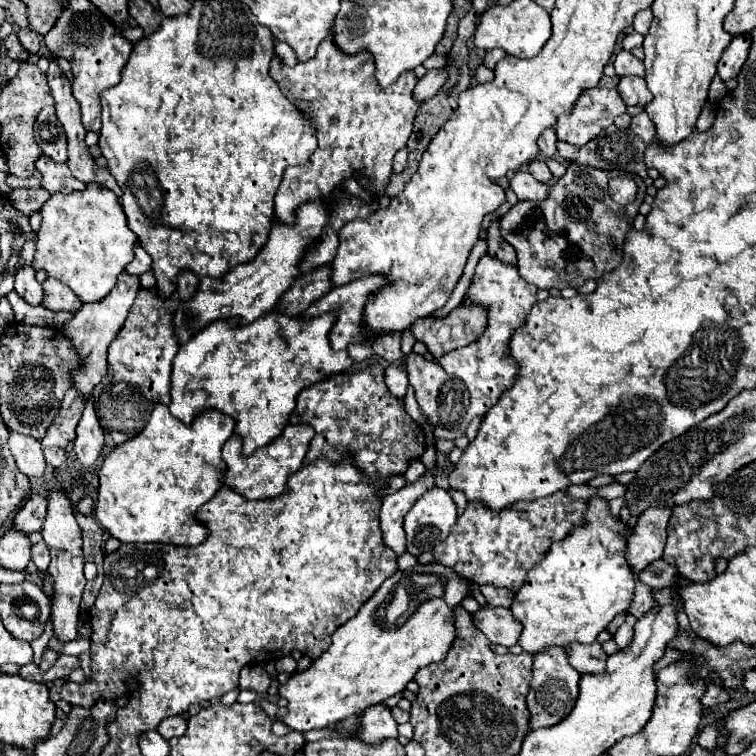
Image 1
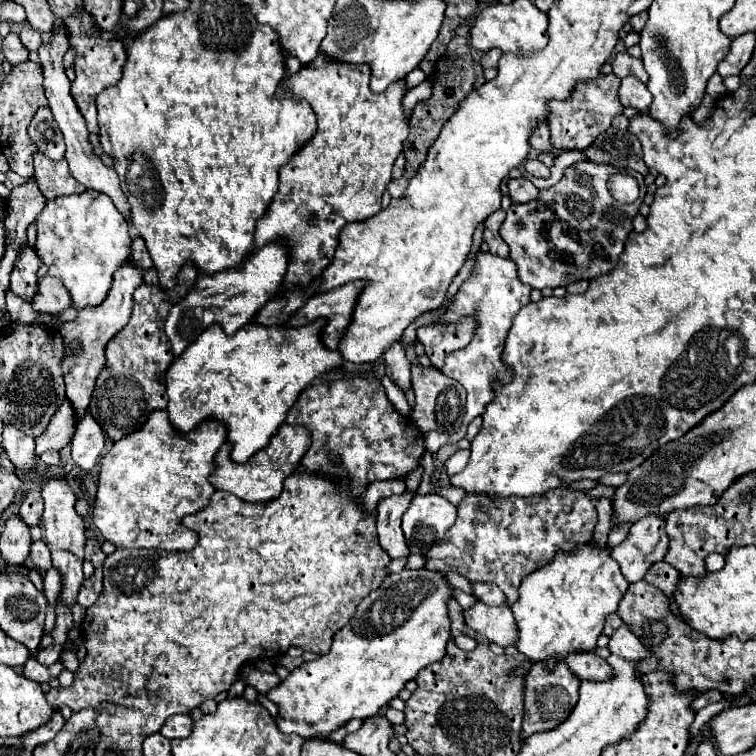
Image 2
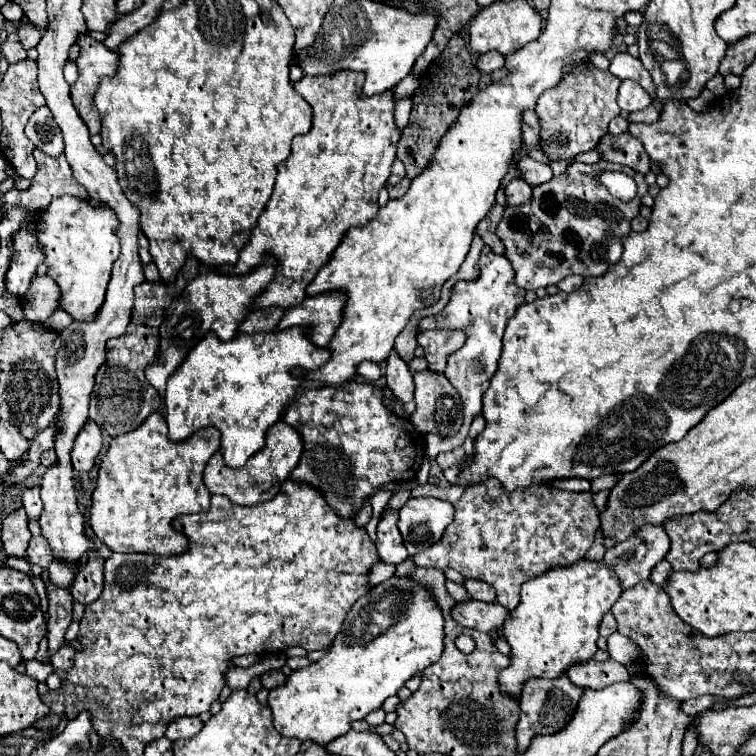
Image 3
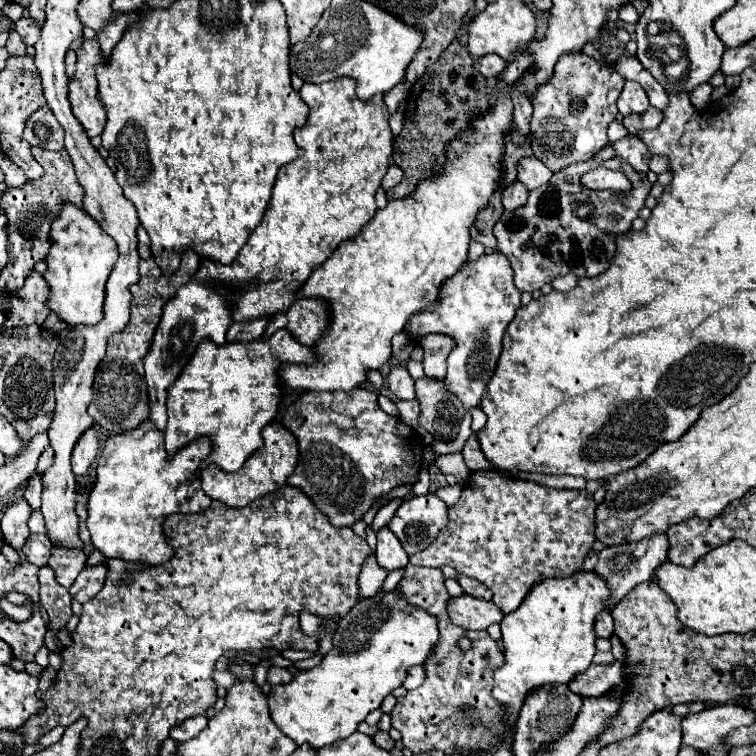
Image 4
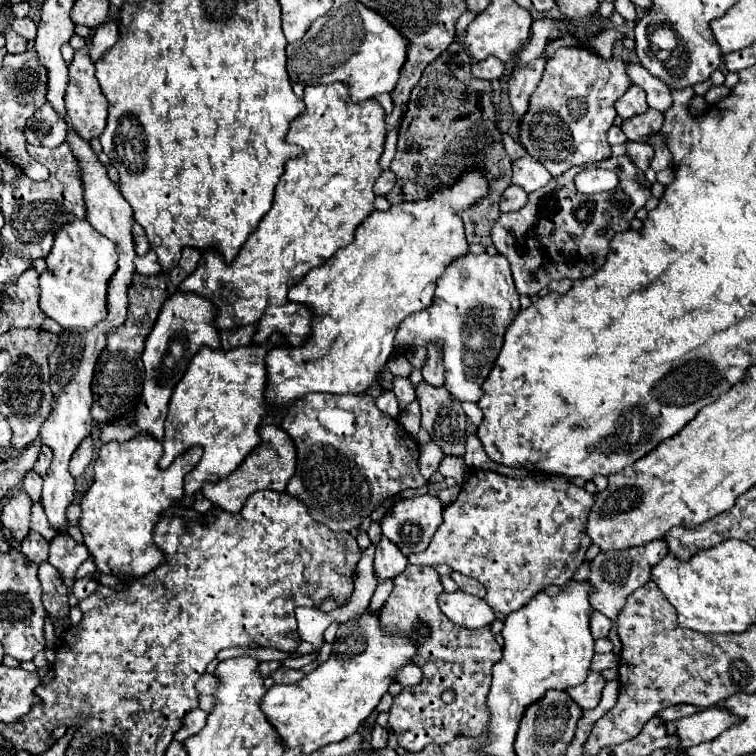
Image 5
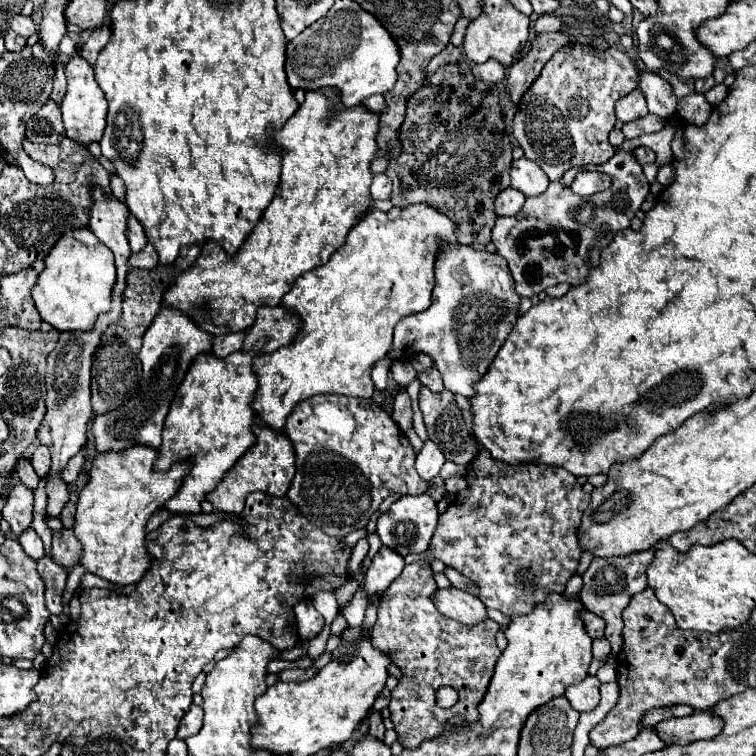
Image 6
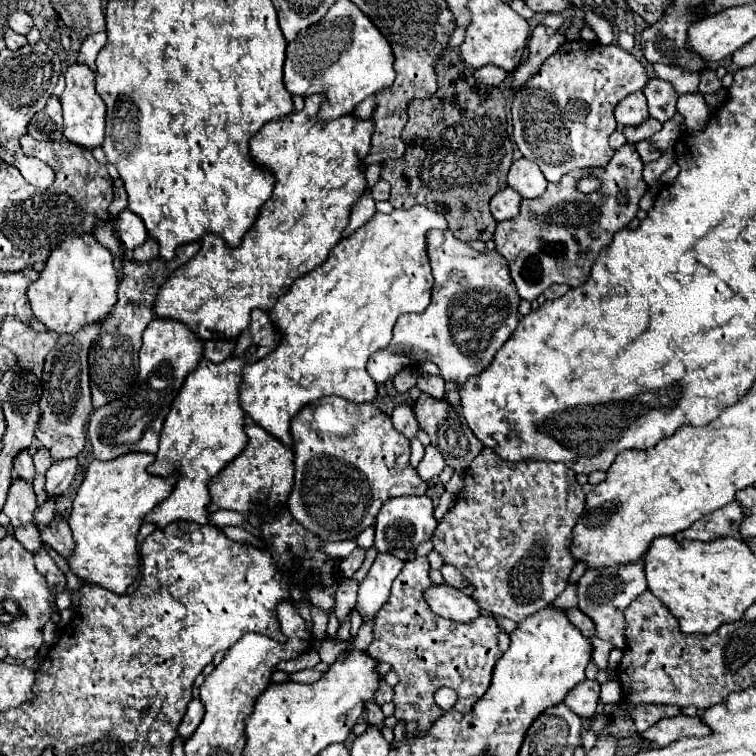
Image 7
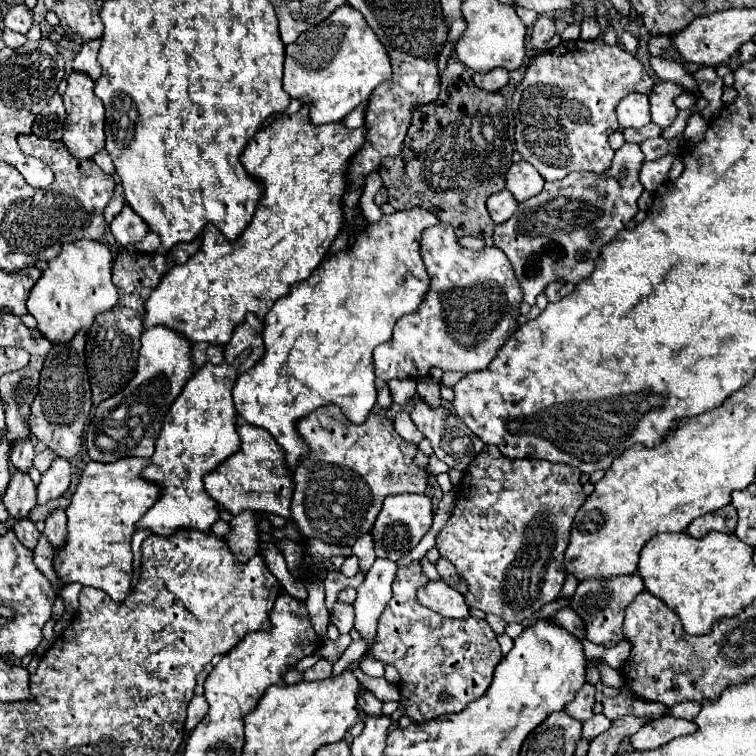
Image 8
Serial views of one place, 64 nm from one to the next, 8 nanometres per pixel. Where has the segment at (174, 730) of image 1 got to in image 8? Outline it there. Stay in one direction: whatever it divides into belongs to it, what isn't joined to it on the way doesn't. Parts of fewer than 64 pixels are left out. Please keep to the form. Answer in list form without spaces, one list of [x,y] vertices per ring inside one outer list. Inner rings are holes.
[[[194,696],[190,706],[188,706],[188,718],[186,718],[186,724],[184,724],[186,730],[188,732],[194,730],[204,720],[206,712],[208,712],[208,702],[204,700],[204,696]]]

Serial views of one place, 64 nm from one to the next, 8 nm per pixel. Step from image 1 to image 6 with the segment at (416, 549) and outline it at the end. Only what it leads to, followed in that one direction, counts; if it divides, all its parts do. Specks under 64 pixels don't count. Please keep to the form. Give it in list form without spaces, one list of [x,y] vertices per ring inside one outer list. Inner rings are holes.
[[[428,494],[402,496],[388,508],[388,512],[378,516],[376,534],[380,536],[382,546],[392,548],[400,556],[406,556],[406,554],[412,554],[412,552],[424,552],[428,548],[430,538],[436,530],[436,524],[438,524],[436,502]]]

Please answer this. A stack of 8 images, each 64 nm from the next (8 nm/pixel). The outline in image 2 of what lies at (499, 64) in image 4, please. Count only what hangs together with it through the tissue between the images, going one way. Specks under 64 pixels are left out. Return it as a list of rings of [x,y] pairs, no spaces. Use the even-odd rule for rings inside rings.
[[[490,50],[490,52],[486,52],[486,54],[482,54],[480,66],[482,66],[482,68],[498,68],[500,56],[502,56],[500,50]]]

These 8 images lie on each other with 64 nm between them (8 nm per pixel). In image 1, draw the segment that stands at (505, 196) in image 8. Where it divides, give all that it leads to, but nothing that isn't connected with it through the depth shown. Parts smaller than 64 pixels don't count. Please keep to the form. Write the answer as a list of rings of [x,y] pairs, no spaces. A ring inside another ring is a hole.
[[[516,172],[510,180],[512,192],[518,196],[518,200],[544,200],[548,194],[548,186],[538,182],[530,172]]]

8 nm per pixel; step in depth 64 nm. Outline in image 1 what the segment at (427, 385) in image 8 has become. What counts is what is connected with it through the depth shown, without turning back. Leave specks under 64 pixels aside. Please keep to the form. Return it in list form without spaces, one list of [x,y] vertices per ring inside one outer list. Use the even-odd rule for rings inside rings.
[[[462,304],[446,318],[424,318],[410,326],[414,338],[424,342],[436,360],[450,350],[472,344],[484,328],[486,310],[478,304]]]

